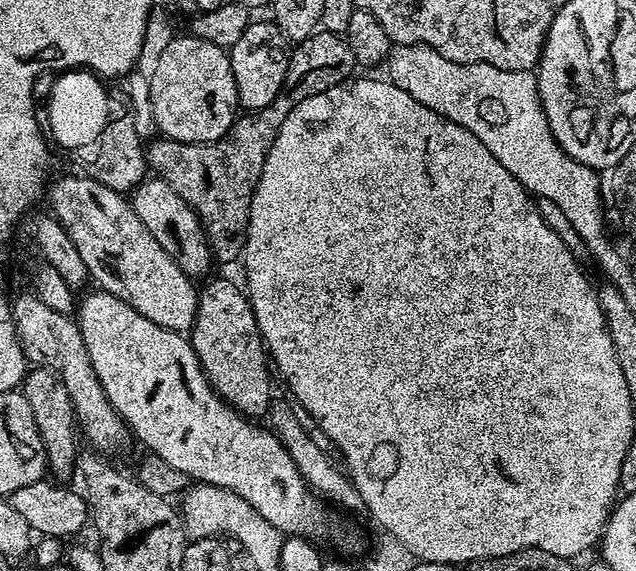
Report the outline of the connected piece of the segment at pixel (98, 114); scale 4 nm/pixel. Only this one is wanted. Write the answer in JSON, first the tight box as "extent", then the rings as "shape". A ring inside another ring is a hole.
{"extent":[47,69,111,151],"shape":[[[69,69],[58,74],[51,87],[47,101],[48,134],[65,149],[78,151],[97,139],[108,120],[111,118],[111,99],[104,83],[94,72],[86,69]]]}

